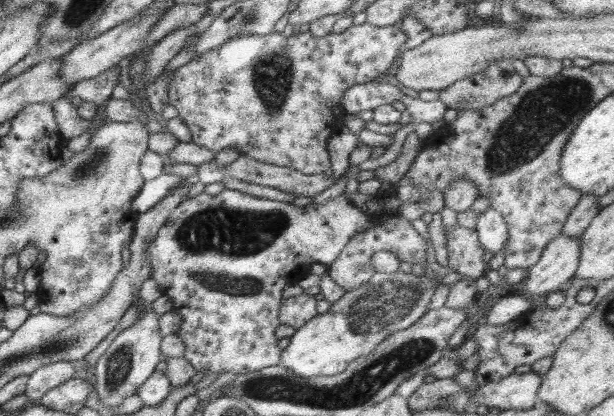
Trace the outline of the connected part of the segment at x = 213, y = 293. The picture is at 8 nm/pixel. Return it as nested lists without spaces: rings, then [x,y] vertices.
[[[223,189],[216,196],[206,193],[197,194],[193,198],[181,201],[165,220],[165,225],[161,226],[157,236],[153,242],[149,244],[149,260],[150,268],[152,268],[151,277],[159,285],[159,290],[165,296],[169,296],[173,302],[173,311],[177,312],[182,318],[180,329],[176,332],[185,345],[184,358],[187,359],[191,366],[194,366],[196,372],[234,372],[243,373],[245,371],[256,371],[266,366],[279,365],[281,362],[282,350],[278,345],[278,337],[276,336],[276,328],[280,325],[278,317],[282,305],[283,289],[298,282],[310,274],[310,266],[314,262],[320,262],[325,265],[331,264],[349,239],[356,234],[367,231],[373,226],[373,221],[364,212],[361,212],[345,194],[335,198],[329,198],[327,201],[317,204],[310,203],[304,207],[295,205],[293,202],[281,202],[277,200],[269,200],[266,198],[257,198],[250,194],[245,194],[239,190]]]

